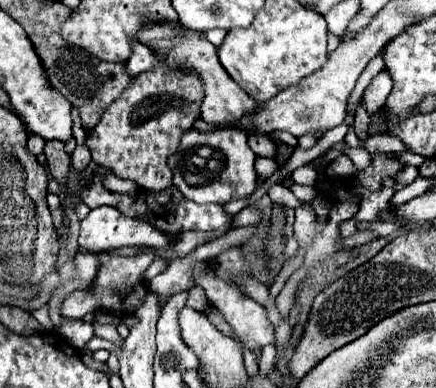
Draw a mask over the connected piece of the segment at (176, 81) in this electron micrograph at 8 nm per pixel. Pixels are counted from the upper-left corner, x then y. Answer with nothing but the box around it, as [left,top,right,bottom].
[87,57,201,191]

